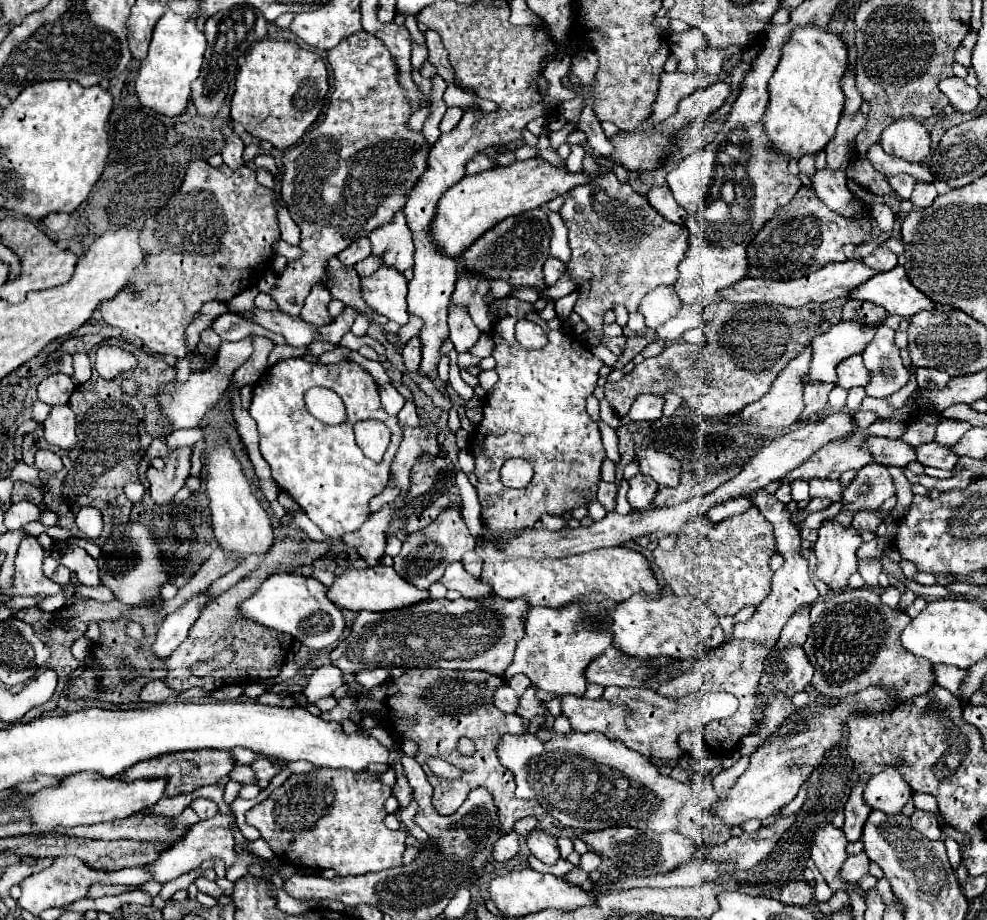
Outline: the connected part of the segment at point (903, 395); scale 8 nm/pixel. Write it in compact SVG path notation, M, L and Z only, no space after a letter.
M912 373L910 374L911 378L908 380L908 383L902 387L900 391L893 393L887 398L888 402L892 405L892 407L894 407L894 409L902 408L907 403L913 392L918 388L916 378L912 378Z

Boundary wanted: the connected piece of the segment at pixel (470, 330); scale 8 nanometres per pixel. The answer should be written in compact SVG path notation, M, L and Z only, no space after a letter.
M450 303L448 307L448 327L450 327L450 341L454 343L458 353L468 351L482 335L482 331L478 331L478 327L470 321L466 307L456 303Z

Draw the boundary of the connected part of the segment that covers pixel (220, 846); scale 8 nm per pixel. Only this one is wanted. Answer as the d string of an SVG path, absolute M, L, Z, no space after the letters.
M222 813L214 815L212 819L206 819L206 821L192 825L188 829L186 837L176 841L170 849L162 851L154 863L146 865L150 879L154 879L158 883L168 883L168 881L178 879L180 875L188 873L192 869L198 869L202 865L202 861L208 861L214 857L222 857L226 861L226 867L230 867L234 863L234 837L230 833L230 825L232 825L232 819L228 815L222 815Z

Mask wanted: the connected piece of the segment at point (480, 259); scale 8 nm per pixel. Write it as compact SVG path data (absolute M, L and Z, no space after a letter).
M532 209L514 217L500 221L496 227L484 233L472 247L462 253L460 263L474 273L482 273L488 279L506 279L514 285L530 285L544 289L542 265L548 259L550 251L550 223L544 209Z

